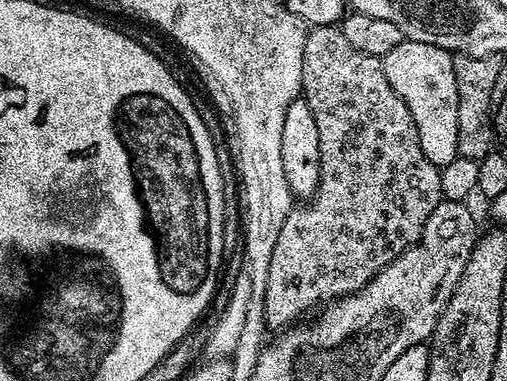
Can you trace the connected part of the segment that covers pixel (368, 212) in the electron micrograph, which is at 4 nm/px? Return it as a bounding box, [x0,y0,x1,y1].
[265,24,441,330]

